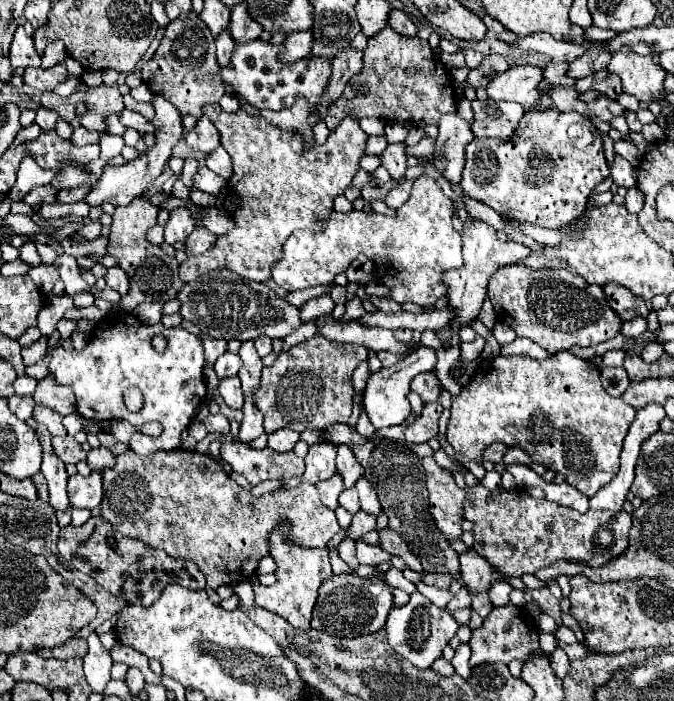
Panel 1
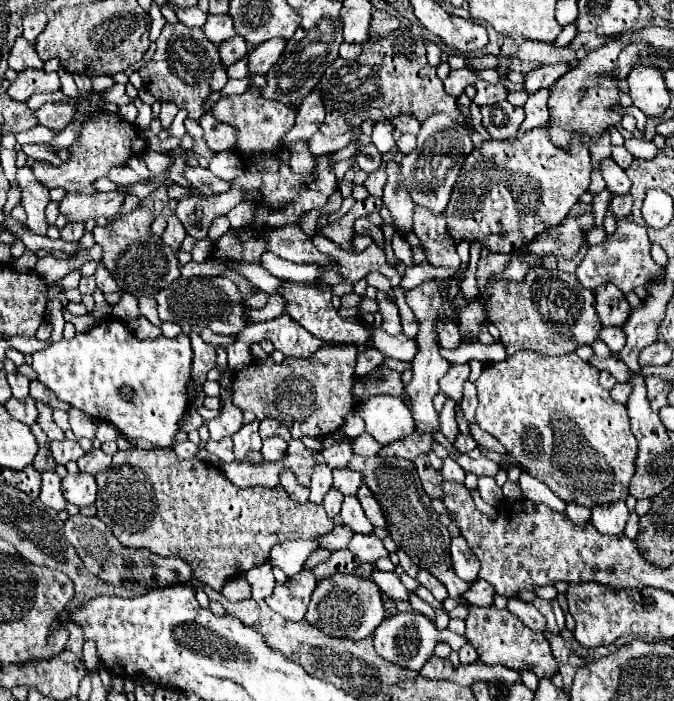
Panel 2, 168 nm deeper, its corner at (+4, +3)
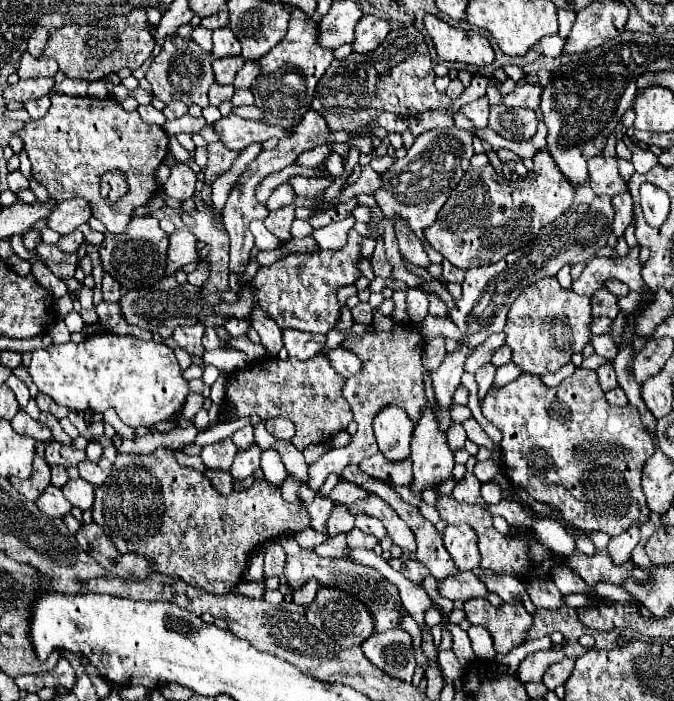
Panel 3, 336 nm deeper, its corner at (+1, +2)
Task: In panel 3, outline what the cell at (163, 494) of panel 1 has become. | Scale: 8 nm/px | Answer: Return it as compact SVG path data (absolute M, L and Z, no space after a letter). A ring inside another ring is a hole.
M157 448L147 456L117 454L107 484L95 488L95 504L91 512L93 522L103 528L103 532L113 540L119 552L137 552L143 558L151 560L155 572L181 578L183 582L203 588L209 594L227 594L243 578L253 548L271 538L297 534L309 528L307 508L285 502L279 488L271 482L255 480L255 484L247 490L221 496L215 492L203 472L179 466L173 450L167 448Z

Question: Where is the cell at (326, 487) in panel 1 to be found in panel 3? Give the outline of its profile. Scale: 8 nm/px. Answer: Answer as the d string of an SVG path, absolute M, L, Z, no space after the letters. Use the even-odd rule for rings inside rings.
M335 506L333 512L331 512L331 518L329 518L327 526L329 526L329 536L347 534L355 526L355 518L343 506Z

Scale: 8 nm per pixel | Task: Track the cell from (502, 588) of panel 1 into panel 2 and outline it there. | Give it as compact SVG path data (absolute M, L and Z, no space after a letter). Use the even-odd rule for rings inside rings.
M476 579L476 583L472 583L470 591L466 591L466 599L468 603L474 603L478 607L490 607L494 601L496 591L492 591L492 587L488 587L488 583L484 583L484 579Z

